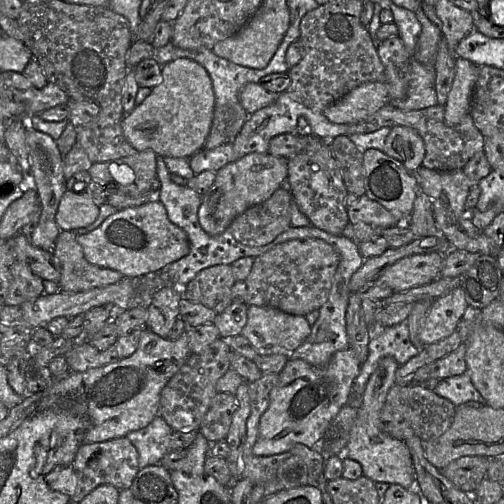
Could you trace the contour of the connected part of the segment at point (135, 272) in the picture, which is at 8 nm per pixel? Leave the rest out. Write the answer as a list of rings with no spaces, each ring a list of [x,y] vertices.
[[[155,197],[140,206],[118,210],[95,230],[77,234],[76,240],[89,263],[116,270],[127,278],[158,272],[189,253],[187,233],[169,220],[164,205]]]

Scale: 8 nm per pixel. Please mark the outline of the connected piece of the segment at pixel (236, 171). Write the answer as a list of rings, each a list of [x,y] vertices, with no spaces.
[[[249,153],[218,170],[213,185],[202,195],[198,210],[198,220],[203,230],[211,236],[221,234],[238,215],[268,200],[287,179],[287,161],[269,153]]]

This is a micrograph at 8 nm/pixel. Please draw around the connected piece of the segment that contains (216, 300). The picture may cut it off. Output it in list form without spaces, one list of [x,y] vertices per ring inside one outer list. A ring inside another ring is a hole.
[[[220,264],[201,270],[182,289],[182,298],[199,303],[217,314],[231,303],[231,288],[235,283],[232,267]]]

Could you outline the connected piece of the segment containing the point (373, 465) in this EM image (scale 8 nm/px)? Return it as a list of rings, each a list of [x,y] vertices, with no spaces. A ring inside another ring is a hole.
[[[384,357],[368,379],[343,456],[359,462],[363,475],[374,482],[398,484],[403,488],[413,489],[416,486],[416,476],[411,453],[405,441],[394,438],[384,431],[380,419],[388,391],[396,383],[395,374],[398,367],[399,364],[393,357]]]

